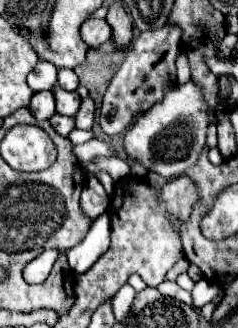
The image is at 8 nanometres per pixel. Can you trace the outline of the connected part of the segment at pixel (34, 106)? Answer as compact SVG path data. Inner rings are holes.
M41 91L41 93L35 93L31 97L31 103L29 103L29 111L33 113L33 117L37 121L43 121L43 119L49 119L55 115L55 97L51 91Z

